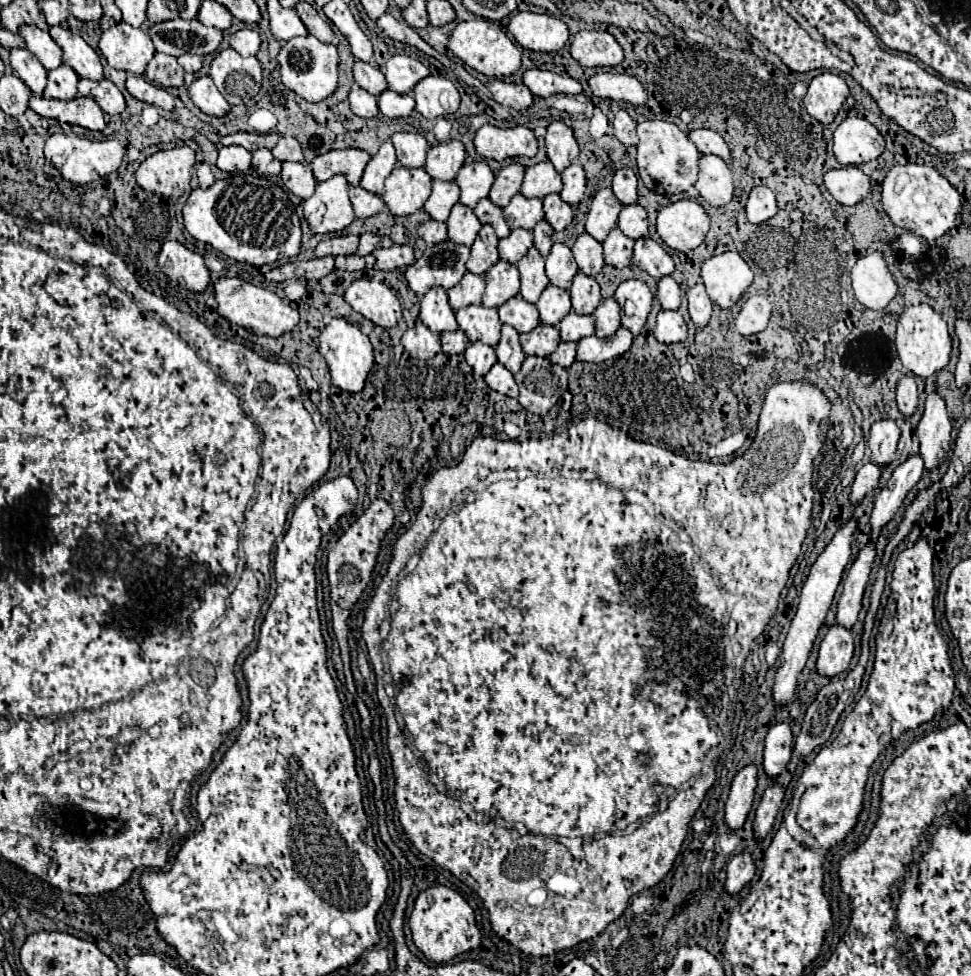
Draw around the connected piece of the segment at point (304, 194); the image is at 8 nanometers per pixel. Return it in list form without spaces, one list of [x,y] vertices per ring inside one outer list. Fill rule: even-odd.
[[[285,161],[283,171],[281,171],[281,181],[291,193],[295,193],[301,199],[309,199],[317,187],[311,165],[307,165],[307,163]]]

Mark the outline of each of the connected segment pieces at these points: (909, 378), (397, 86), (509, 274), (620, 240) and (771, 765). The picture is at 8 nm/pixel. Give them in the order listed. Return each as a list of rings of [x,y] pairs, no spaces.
[[[907,373],[897,385],[897,405],[899,411],[907,417],[911,417],[919,405],[919,391],[917,391],[915,377],[911,373]]]
[[[393,55],[383,67],[387,85],[395,93],[409,93],[423,77],[429,75],[429,69],[409,55]]]
[[[499,259],[487,273],[485,273],[485,293],[483,305],[485,307],[501,307],[507,299],[519,293],[519,269],[517,265]]]
[[[615,227],[607,239],[603,241],[603,249],[605,249],[605,263],[613,265],[613,267],[625,267],[631,263],[633,259],[633,239],[623,235],[623,231],[619,227]]]
[[[779,721],[771,725],[765,737],[765,759],[763,759],[765,773],[769,777],[777,777],[789,763],[791,751],[793,751],[793,733],[789,723]]]

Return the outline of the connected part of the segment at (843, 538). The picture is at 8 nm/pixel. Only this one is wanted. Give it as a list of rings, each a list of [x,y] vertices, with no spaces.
[[[849,519],[833,537],[833,541],[825,547],[825,551],[817,557],[817,561],[813,563],[811,567],[811,573],[807,577],[807,583],[803,585],[803,591],[801,591],[801,599],[799,599],[799,607],[797,607],[797,615],[795,619],[791,621],[791,629],[789,629],[789,635],[783,643],[783,651],[781,651],[781,657],[783,657],[783,663],[781,667],[777,669],[777,675],[775,675],[775,685],[773,685],[773,699],[777,705],[783,705],[787,701],[793,699],[793,693],[795,693],[795,685],[797,685],[797,675],[801,673],[801,669],[805,667],[807,659],[809,659],[809,653],[811,653],[811,647],[813,647],[813,641],[817,639],[817,633],[819,633],[819,627],[825,623],[825,615],[831,607],[831,601],[833,601],[833,595],[837,591],[837,585],[841,581],[841,575],[843,575],[843,569],[851,557],[851,541],[853,541],[853,535],[857,531],[857,523],[853,519]]]

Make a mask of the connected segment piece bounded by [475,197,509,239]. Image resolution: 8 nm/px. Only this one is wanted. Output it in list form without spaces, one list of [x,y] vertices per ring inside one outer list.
[[[485,197],[485,199],[481,199],[481,201],[477,203],[475,215],[477,215],[477,219],[479,219],[481,223],[493,225],[493,229],[495,229],[495,233],[497,233],[499,239],[503,239],[503,237],[509,235],[509,227],[507,227],[507,223],[505,223],[503,209],[501,209],[499,205],[495,205],[489,197]]]

